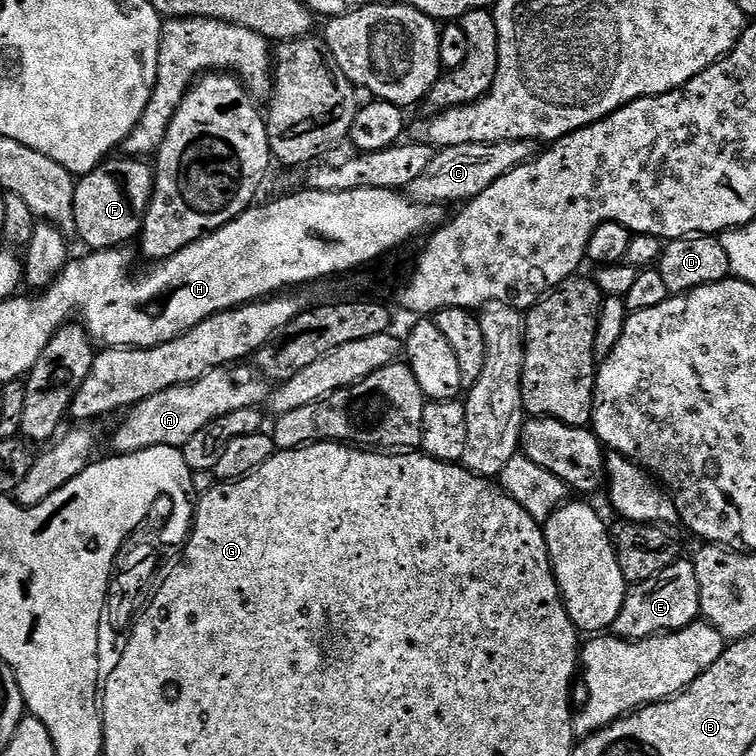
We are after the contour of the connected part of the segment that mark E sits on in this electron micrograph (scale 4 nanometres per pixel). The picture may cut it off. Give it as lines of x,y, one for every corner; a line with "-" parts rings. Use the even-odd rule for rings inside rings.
677,558
658,574
633,583
624,596
618,618
614,618
611,635
621,640
644,640
661,632
676,632
697,623
700,616
700,595
695,563
691,559

